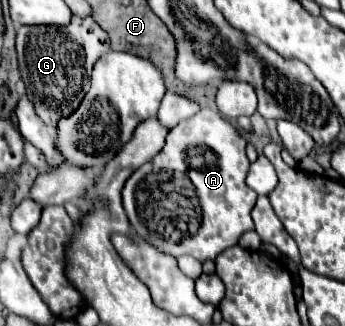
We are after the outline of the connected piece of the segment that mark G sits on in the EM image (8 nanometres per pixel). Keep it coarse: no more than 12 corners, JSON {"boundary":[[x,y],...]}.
{"boundary":[[90,17],[24,25],[16,51],[48,127],[90,89],[110,51]]}

